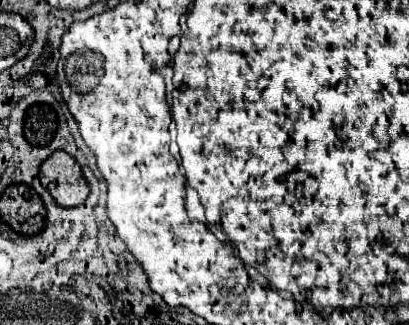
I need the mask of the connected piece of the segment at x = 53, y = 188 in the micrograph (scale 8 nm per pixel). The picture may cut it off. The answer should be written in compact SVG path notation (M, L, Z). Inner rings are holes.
M56 151L40 165L40 183L60 207L76 207L88 195L88 185L74 157Z

